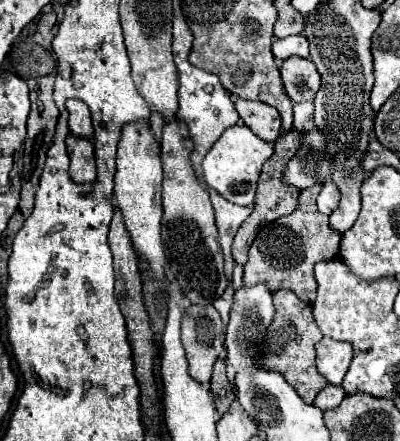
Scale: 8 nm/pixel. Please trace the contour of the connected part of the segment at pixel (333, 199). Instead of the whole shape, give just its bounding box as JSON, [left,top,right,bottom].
[317,180,339,214]

